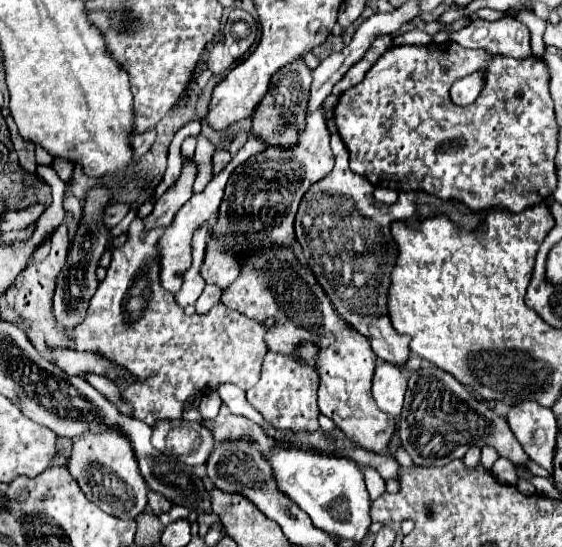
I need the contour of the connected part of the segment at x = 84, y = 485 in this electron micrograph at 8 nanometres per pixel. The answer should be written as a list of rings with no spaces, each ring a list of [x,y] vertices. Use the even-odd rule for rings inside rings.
[[[107,428],[99,436],[87,432],[79,438],[75,438],[73,452],[69,458],[69,472],[77,480],[83,494],[89,500],[95,500],[95,504],[103,512],[107,512],[115,518],[135,520],[147,506],[149,488],[139,474],[133,448],[131,448],[129,440],[125,440],[125,436],[121,436],[121,432],[117,432],[113,428]]]

